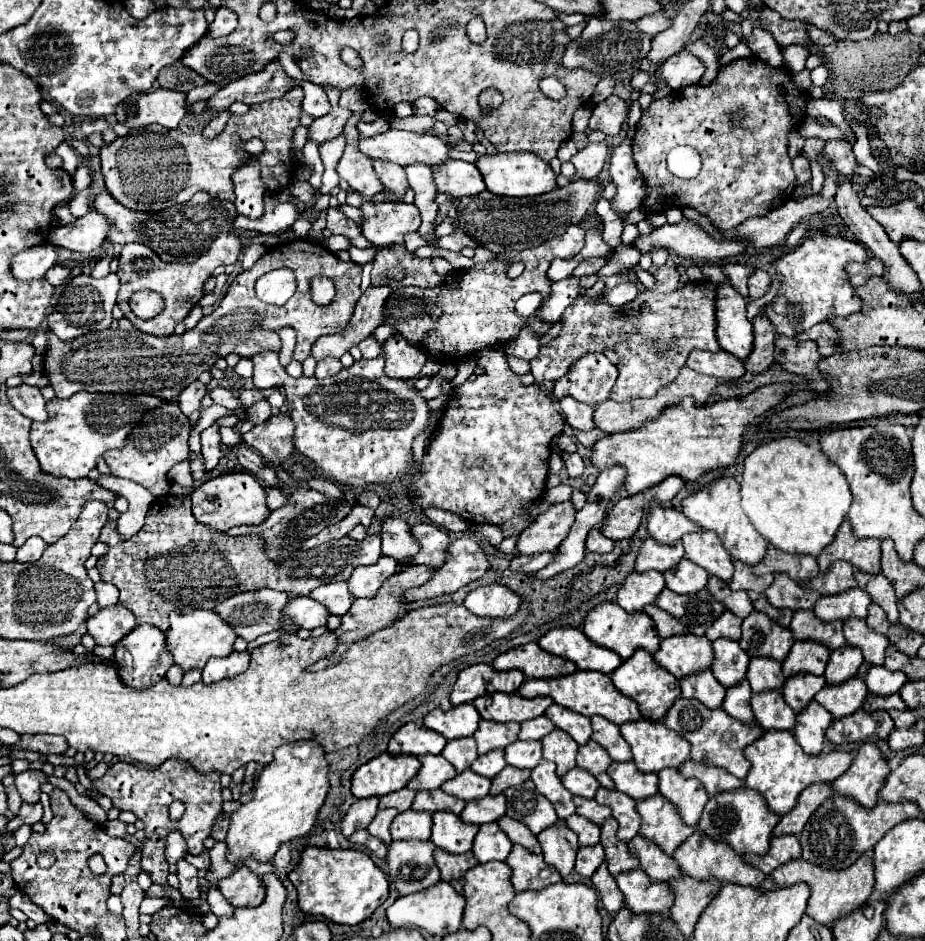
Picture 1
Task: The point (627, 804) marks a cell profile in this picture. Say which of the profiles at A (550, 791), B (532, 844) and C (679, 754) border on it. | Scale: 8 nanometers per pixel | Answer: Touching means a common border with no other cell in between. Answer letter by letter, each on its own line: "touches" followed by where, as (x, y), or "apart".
A: apart
B: apart
C: apart

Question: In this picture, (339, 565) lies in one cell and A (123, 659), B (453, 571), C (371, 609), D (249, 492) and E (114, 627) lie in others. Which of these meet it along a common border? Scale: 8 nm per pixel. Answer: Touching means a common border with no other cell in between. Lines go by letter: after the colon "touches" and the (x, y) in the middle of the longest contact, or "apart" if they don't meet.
A: touches (152, 625)
B: apart
C: apart
D: touches (200, 521)
E: touches (129, 611)

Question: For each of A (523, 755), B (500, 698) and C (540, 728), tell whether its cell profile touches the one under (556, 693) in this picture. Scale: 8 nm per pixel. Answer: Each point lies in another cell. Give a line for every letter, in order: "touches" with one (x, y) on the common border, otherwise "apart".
A: apart
B: touches (535, 696)
C: apart

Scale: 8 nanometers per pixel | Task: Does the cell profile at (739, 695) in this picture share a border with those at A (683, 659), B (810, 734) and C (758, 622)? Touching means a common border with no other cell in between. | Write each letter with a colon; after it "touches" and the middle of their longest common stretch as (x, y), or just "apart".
A: apart
B: apart
C: apart

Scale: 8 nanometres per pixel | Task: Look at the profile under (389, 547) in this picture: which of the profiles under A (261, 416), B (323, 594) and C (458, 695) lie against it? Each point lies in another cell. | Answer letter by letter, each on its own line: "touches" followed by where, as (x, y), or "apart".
A: apart
B: apart
C: apart

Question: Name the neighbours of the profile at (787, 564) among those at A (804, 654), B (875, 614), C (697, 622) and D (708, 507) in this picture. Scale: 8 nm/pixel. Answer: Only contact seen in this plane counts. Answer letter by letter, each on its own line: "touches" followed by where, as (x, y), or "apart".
A: apart
B: apart
C: apart
D: touches (763, 558)

